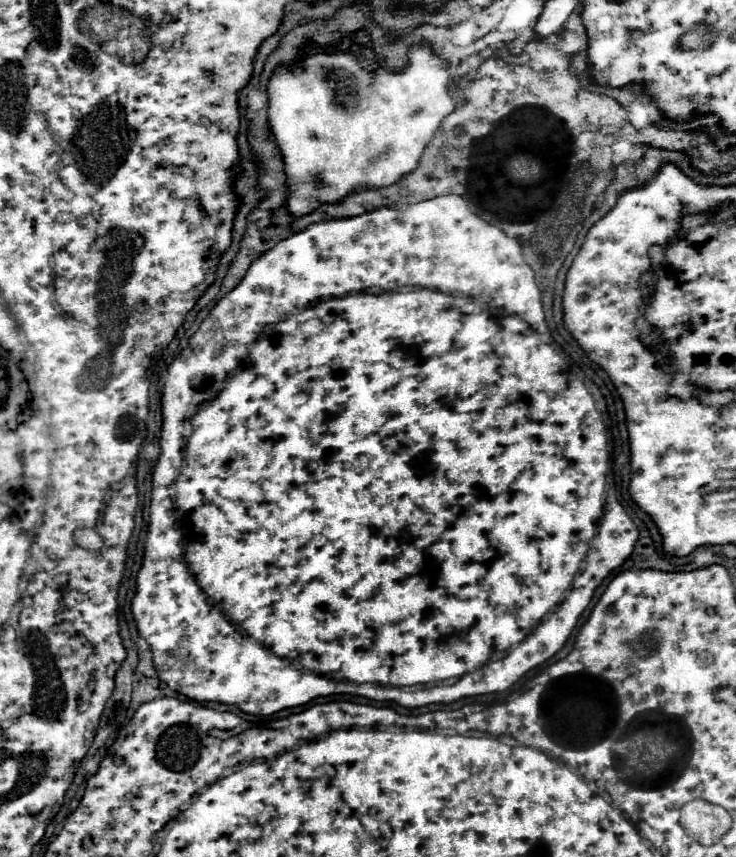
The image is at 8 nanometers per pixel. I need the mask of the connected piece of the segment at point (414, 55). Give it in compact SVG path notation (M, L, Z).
M413 47L409 49L409 67L403 73L387 73L383 69L379 69L377 63L373 63L373 55L371 51L365 51L361 59L357 57L349 57L347 53L339 53L339 55L325 55L325 53L317 53L317 55L309 55L303 63L303 69L285 69L279 67L271 81L269 81L269 125L271 131L275 135L275 141L283 153L285 159L285 173L287 173L287 205L289 211L293 215L301 215L301 213L309 213L313 211L317 205L321 203L333 203L333 201L341 201L341 197L349 195L357 185L367 185L367 187L385 187L385 185L393 185L395 181L399 181L403 175L411 173L417 167L417 161L425 149L425 145L429 143L429 139L433 137L433 133L439 129L443 117L447 113L453 111L453 99L447 93L447 85L449 85L449 73L445 69L445 63L441 59L437 59L427 47Z

